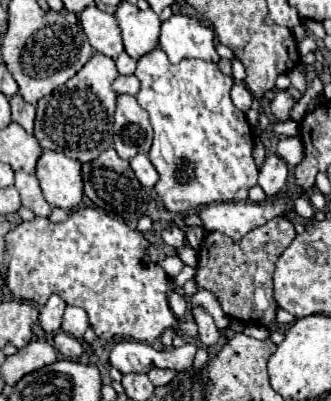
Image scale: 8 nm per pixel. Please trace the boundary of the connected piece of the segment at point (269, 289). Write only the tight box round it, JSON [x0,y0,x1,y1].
[193,216,295,326]

